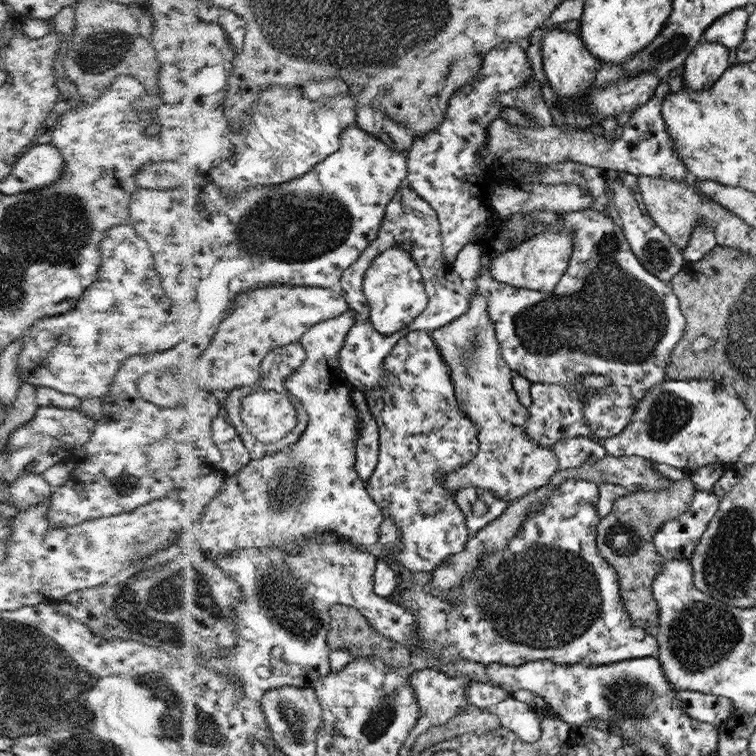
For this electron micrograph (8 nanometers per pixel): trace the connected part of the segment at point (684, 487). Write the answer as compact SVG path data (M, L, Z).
M689 478L678 480L668 488L668 490L656 490L648 492L628 493L614 501L612 510L604 516L604 524L600 524L600 548L604 548L604 556L612 560L612 566L619 574L620 592L624 592L624 604L628 604L628 612L632 612L632 621L636 620L636 625L648 631L654 630L659 624L658 601L654 597L654 582L659 576L665 558L655 547L654 536L664 523L670 522L683 515L694 502L697 487Z

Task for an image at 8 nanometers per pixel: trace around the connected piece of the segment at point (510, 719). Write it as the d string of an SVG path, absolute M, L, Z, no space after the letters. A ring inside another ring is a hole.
M508 696L491 710L498 716L500 726L511 729L524 742L536 743L543 738L544 714L542 713L544 712L542 712L541 708L536 708L535 704L528 704L524 701L516 700L515 697Z

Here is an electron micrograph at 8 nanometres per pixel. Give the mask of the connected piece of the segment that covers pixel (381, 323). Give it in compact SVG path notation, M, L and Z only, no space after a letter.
M397 246L381 254L367 272L366 293L371 301L375 327L380 332L394 335L408 328L429 307L431 297L427 292L424 276L426 272L419 266L411 252Z

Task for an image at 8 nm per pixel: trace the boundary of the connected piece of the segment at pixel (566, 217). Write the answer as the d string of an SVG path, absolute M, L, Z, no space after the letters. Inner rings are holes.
M590 205L582 211L564 212L557 226L533 223L529 234L519 236L517 244L499 237L500 223L501 221L487 222L486 219L475 228L471 243L483 250L485 260L481 272L474 278L476 291L487 299L504 361L514 370L514 374L524 376L536 384L556 384L568 388L580 384L588 376L604 376L608 380L608 387L588 389L584 396L587 424L597 437L607 439L619 435L632 422L639 400L646 398L648 391L669 379L667 368L671 364L671 354L687 326L687 319L678 306L678 297L674 295L669 282L660 280L643 267L632 252L622 227L618 227L612 217L592 210ZM556 230L570 231L573 234L574 251L571 254L569 275L560 280L554 291L546 293L519 289L491 276L492 260L534 235Z

